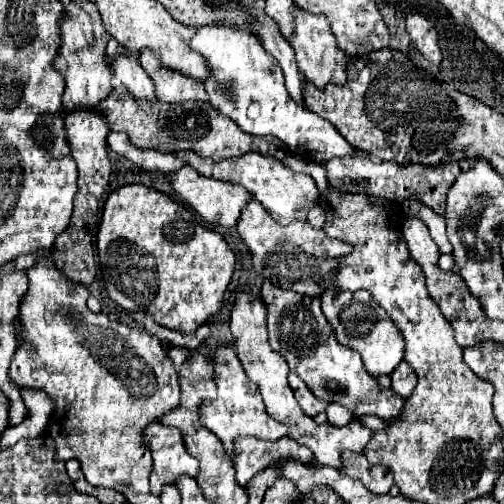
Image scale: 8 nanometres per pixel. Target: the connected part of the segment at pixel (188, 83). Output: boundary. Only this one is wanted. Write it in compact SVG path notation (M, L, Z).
M143 50L139 54L139 62L155 82L155 92L161 102L179 104L187 100L207 100L207 92L199 80L165 68L163 64L159 64L159 60L155 60L155 54L151 50Z

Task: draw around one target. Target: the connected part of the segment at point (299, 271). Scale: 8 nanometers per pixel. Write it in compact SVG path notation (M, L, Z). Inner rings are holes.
M251 200L243 208L237 230L253 254L255 270L263 278L271 280L273 284L279 282L281 288L291 288L293 292L299 292L311 298L321 298L321 294L327 290L323 286L325 276L337 268L335 260L351 252L349 244L327 238L323 230L313 228L307 220L305 222L297 220L297 222L291 222L289 226L277 224L271 218L271 214L263 208L263 204L259 204L257 200Z

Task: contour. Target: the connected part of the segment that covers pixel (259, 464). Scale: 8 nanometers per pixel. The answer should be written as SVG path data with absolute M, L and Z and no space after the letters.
M243 436L235 442L235 450L237 450L235 480L237 484L241 484L243 490L247 490L247 484L255 474L263 472L263 468L267 468L275 460L295 458L299 462L309 462L313 456L311 450L307 450L301 444L295 444L295 440L291 438L281 438L277 442L263 442L253 436Z

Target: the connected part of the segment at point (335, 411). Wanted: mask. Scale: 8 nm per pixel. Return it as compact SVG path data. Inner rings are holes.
M329 406L327 408L327 420L333 426L345 426L347 422L351 422L351 412L343 406Z

